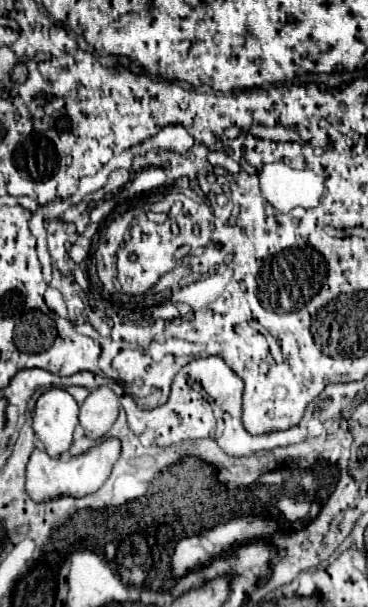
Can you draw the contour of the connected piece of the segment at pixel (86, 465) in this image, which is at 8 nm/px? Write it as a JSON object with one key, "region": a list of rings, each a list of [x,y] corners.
{"region":[[[107,438],[101,444],[97,444],[95,448],[87,450],[85,454],[69,456],[67,460],[51,458],[45,450],[35,448],[29,458],[29,464],[27,464],[27,494],[35,502],[47,502],[47,500],[63,498],[63,496],[81,498],[81,496],[93,494],[109,478],[113,464],[119,460],[119,454],[121,454],[121,442],[117,438]]]}

